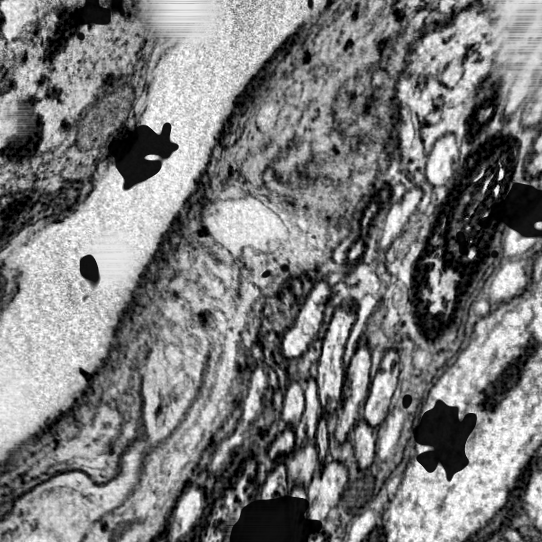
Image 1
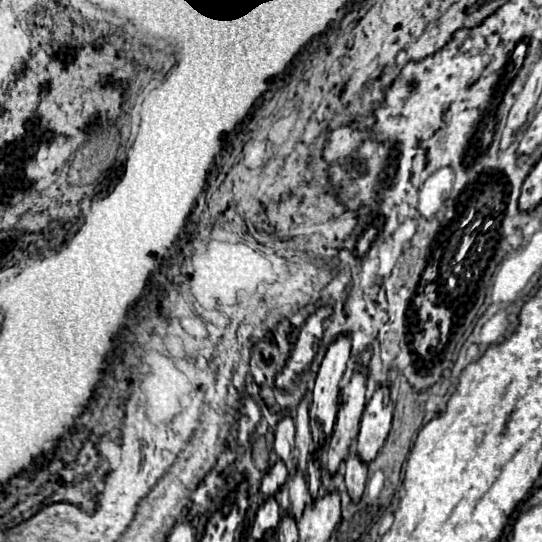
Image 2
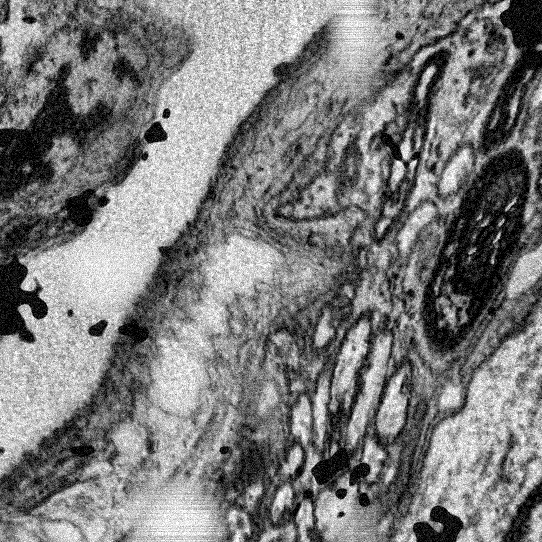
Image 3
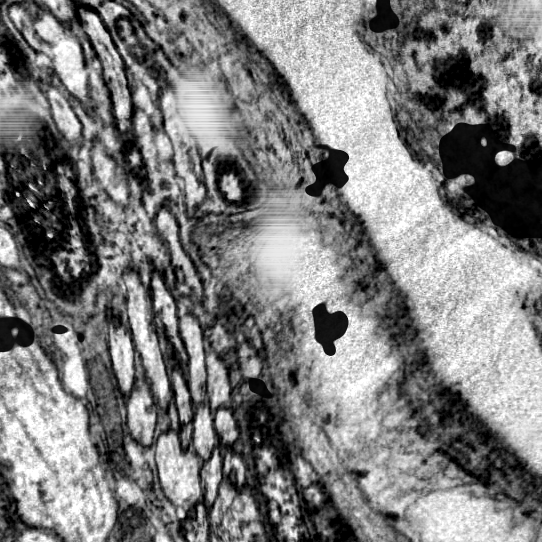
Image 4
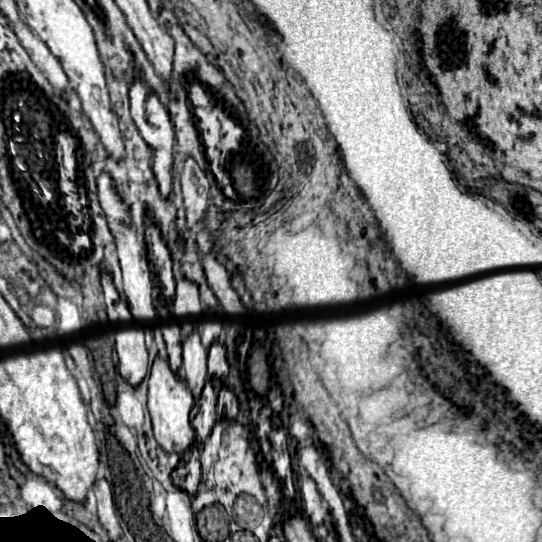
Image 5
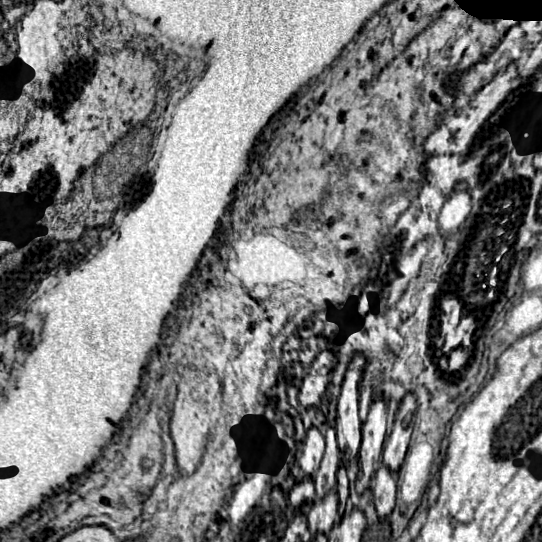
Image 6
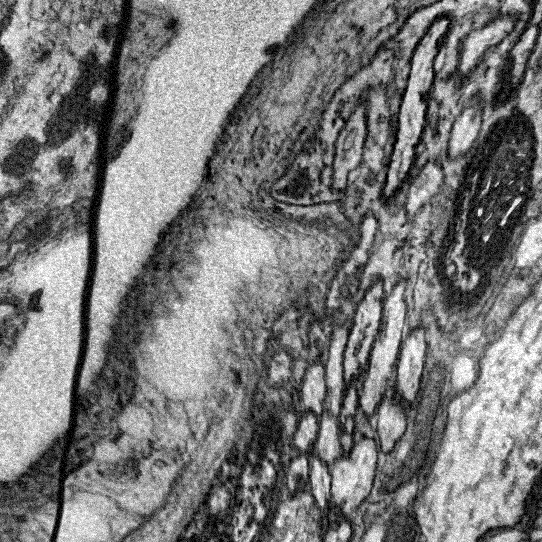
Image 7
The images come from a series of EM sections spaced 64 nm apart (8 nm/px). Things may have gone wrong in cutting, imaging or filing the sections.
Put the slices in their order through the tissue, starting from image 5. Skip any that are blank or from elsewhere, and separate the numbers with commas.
5, 4, 7, 3, 2, 1, 6

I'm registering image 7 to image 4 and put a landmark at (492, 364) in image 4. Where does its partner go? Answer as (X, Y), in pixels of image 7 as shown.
(60, 366)

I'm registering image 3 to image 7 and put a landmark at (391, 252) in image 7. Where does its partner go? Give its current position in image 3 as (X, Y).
(384, 279)

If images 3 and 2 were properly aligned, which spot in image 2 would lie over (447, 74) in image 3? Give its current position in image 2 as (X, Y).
(431, 84)

